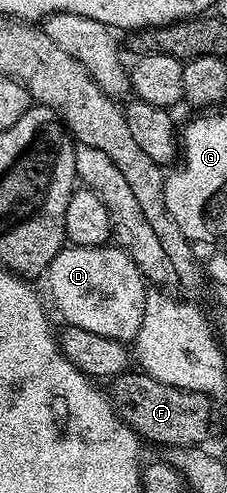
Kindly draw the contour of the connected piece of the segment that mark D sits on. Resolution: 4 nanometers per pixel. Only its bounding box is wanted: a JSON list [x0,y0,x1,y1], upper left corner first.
[47,243,147,342]

